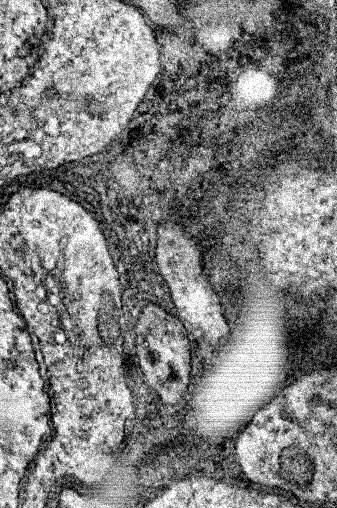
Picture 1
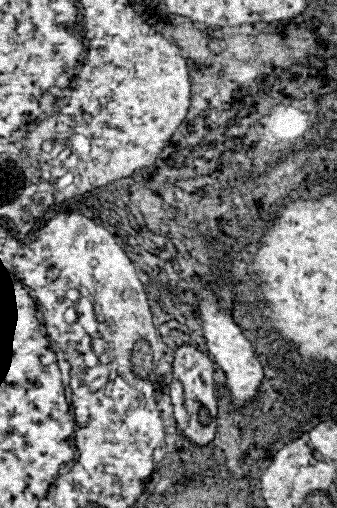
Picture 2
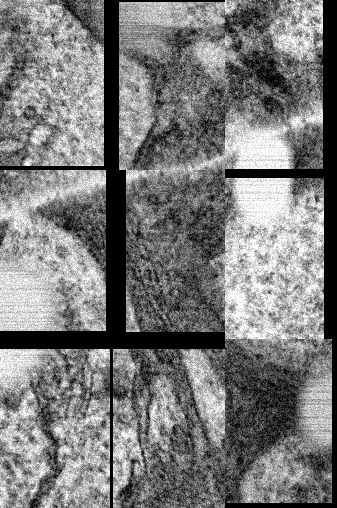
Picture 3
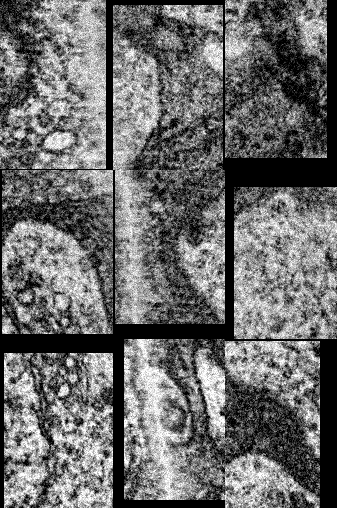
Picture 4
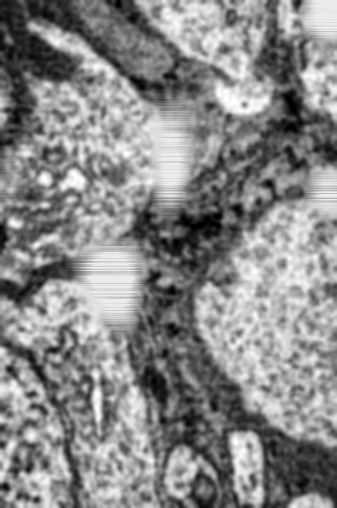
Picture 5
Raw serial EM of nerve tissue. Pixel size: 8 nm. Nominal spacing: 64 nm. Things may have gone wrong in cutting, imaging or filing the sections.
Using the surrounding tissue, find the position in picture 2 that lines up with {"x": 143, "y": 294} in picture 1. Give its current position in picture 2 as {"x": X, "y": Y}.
{"x": 175, "y": 323}

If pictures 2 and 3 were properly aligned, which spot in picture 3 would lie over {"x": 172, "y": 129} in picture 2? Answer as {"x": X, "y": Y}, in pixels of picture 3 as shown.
{"x": 140, "y": 142}

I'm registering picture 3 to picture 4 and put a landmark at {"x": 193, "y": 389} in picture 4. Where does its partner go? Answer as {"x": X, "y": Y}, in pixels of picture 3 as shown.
{"x": 193, "y": 421}

